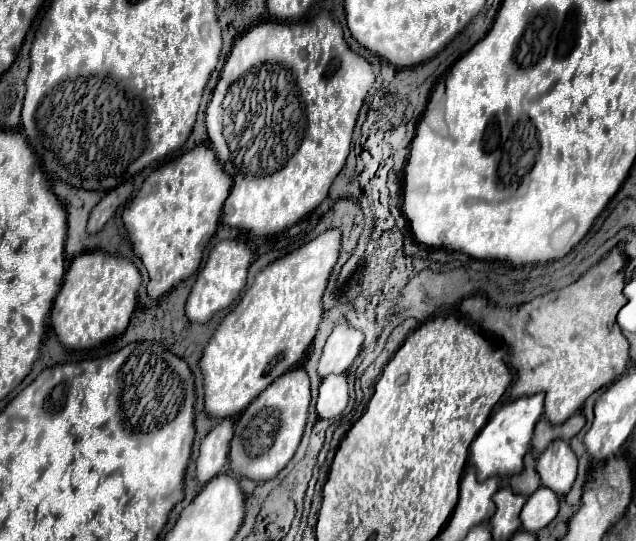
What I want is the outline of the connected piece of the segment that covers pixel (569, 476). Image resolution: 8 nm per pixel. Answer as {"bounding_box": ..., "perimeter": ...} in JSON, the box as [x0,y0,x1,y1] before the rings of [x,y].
{"bounding_box":[538,440,578,496],"perimeter":[[[554,440],[546,452],[538,458],[538,474],[542,478],[542,484],[554,490],[558,496],[568,494],[576,480],[576,468],[578,458],[564,440]]]}

